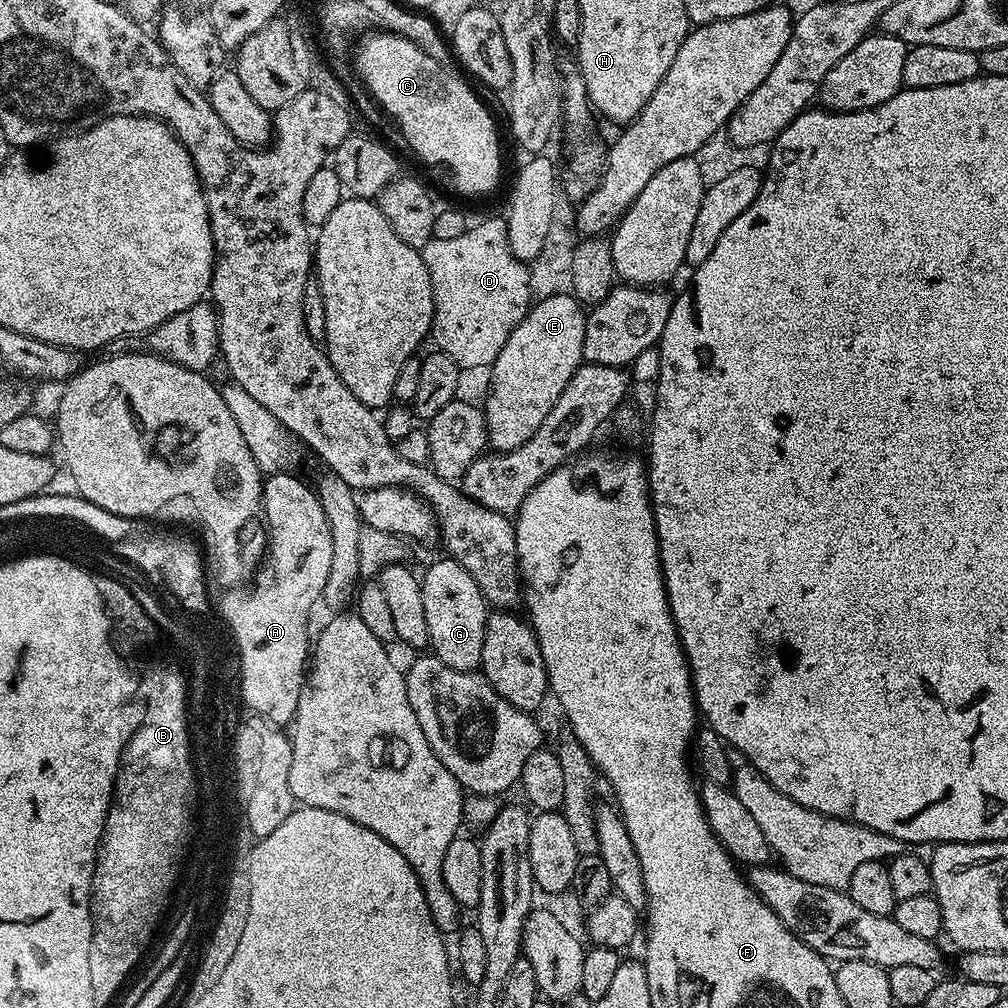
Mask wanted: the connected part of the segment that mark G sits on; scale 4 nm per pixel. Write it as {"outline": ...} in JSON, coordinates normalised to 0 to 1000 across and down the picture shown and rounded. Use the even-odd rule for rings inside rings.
{"outline":[[[447,554],[439,555],[431,557],[419,567],[417,576],[427,647],[450,665],[470,667],[476,662],[478,633],[482,633],[486,600],[481,595],[474,577],[466,573],[466,569],[455,558]]]}

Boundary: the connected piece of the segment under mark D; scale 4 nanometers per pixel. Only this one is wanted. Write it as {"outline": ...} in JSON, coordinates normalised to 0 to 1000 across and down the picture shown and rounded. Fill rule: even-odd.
{"outline":[[[498,214],[484,216],[470,224],[472,230],[476,230],[476,238],[468,238],[468,242],[476,242],[480,258],[464,258],[464,246],[452,246],[450,236],[429,236],[417,247],[420,260],[428,272],[428,287],[431,288],[432,312],[427,330],[429,339],[432,339],[430,342],[449,355],[451,361],[461,368],[478,364],[481,366],[497,350],[498,343],[524,310],[528,300],[526,266],[506,248],[503,217]]]}

